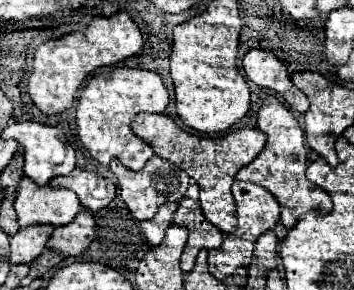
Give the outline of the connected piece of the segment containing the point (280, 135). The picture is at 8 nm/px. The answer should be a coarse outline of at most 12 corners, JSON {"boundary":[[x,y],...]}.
{"boundary":[[268,95],[258,111],[266,147],[238,171],[280,203],[292,229],[332,197],[306,179],[304,131]]}

